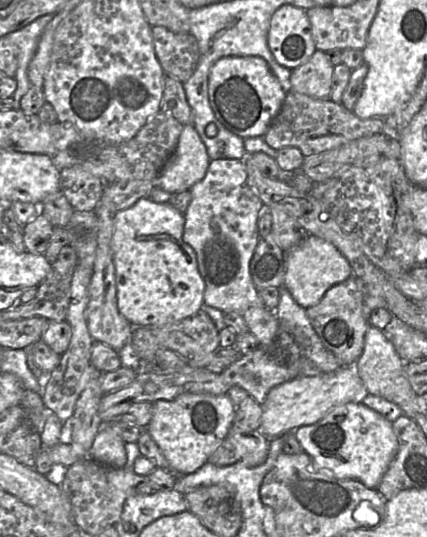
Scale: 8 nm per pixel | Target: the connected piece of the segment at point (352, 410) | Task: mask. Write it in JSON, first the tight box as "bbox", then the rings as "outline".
{"bbox":[297,402,398,489],"outline":[[[349,402],[331,410],[318,422],[297,428],[297,441],[317,465],[342,480],[357,480],[377,489],[398,450],[393,423],[359,402]]]}

